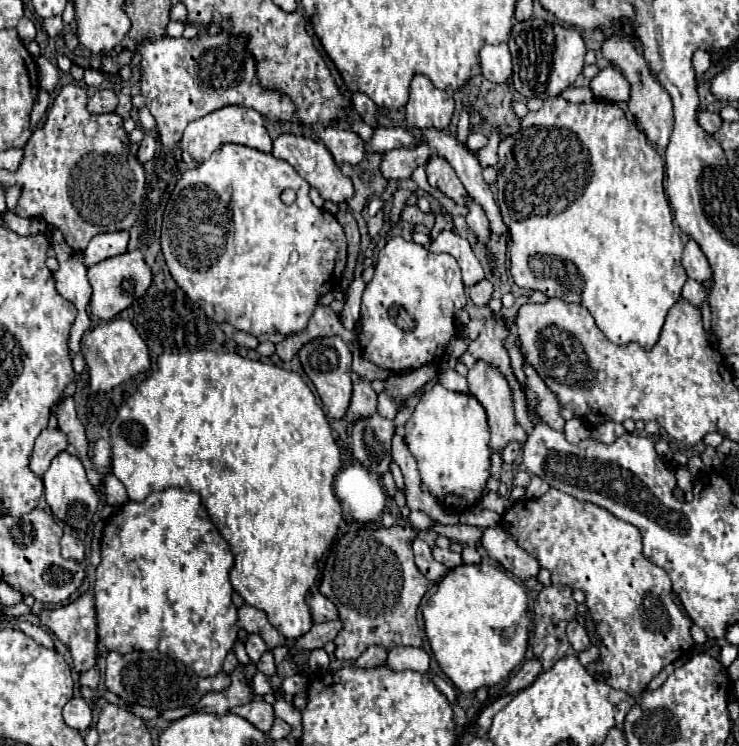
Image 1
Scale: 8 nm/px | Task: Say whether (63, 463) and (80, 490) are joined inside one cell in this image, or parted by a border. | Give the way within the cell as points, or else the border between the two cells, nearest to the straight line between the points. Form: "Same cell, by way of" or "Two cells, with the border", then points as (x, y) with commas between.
Same cell, by way of (79, 492)

